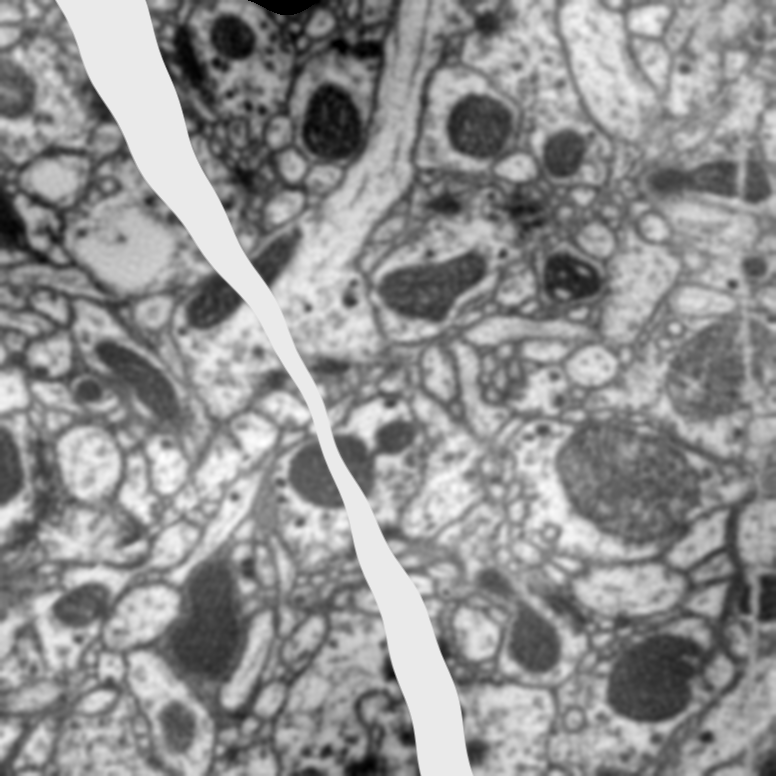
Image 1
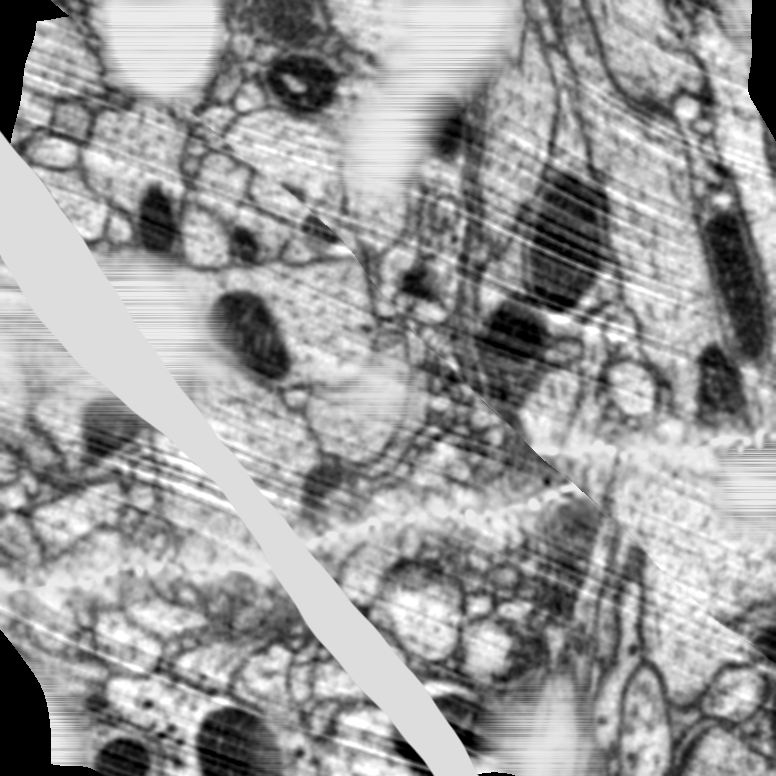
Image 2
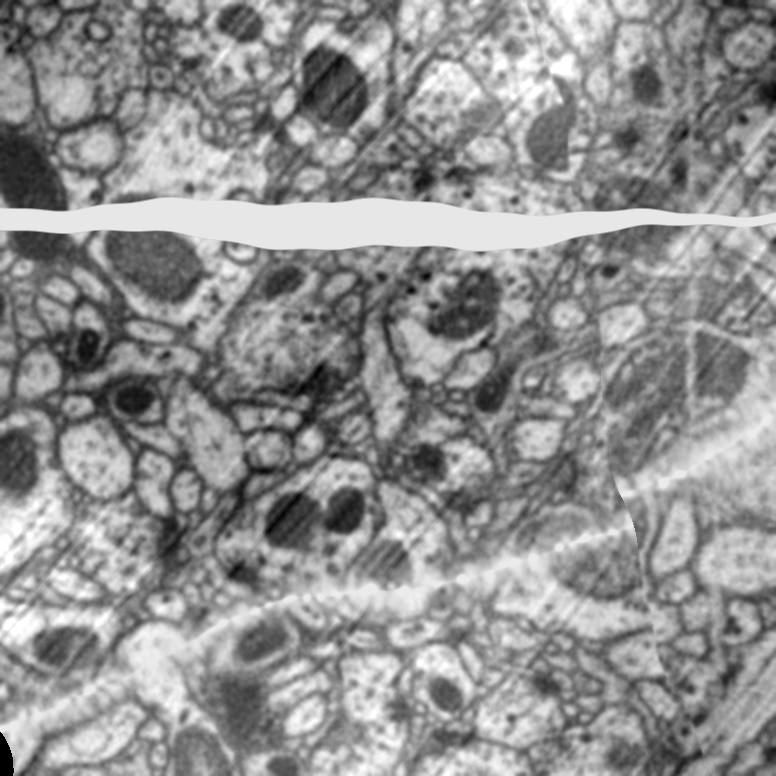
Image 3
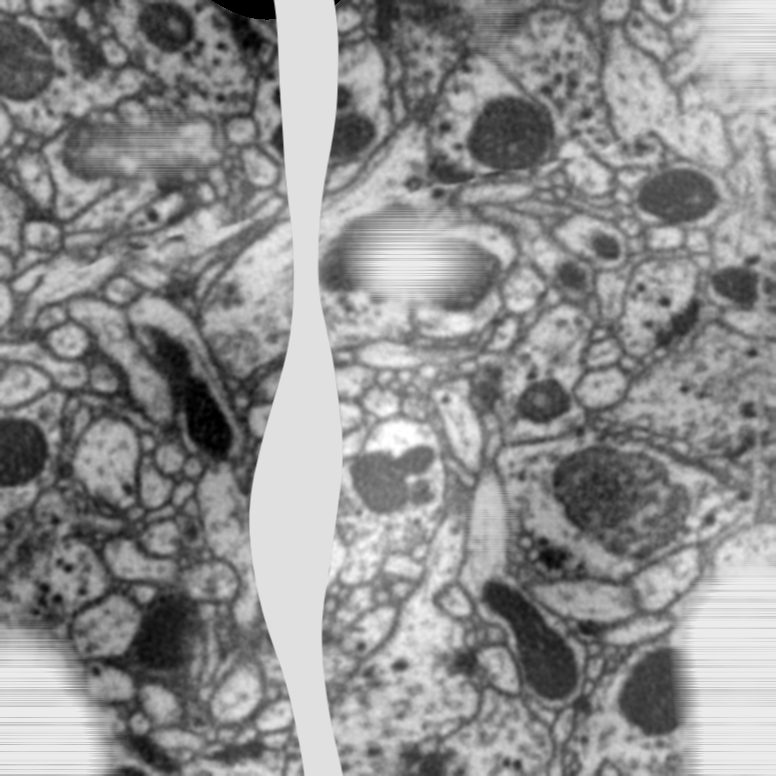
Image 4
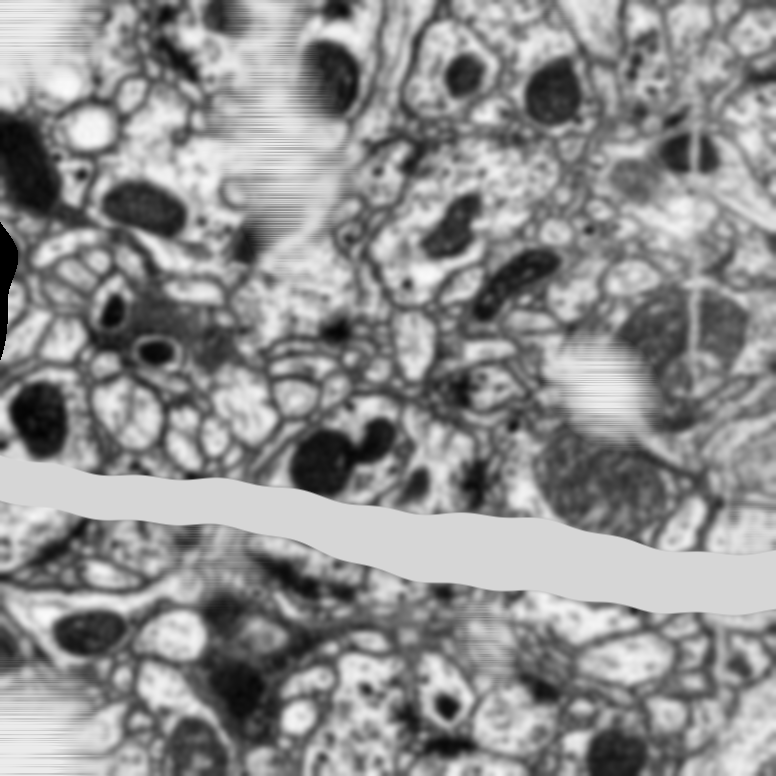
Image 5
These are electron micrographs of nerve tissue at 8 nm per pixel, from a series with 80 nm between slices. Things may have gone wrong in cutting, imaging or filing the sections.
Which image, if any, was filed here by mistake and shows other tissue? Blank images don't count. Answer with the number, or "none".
2

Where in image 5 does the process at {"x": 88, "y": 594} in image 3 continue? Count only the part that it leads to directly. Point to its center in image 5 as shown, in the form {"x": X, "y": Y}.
{"x": 100, "y": 575}

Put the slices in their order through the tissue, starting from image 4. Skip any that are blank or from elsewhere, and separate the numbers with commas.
4, 1, 5, 3

